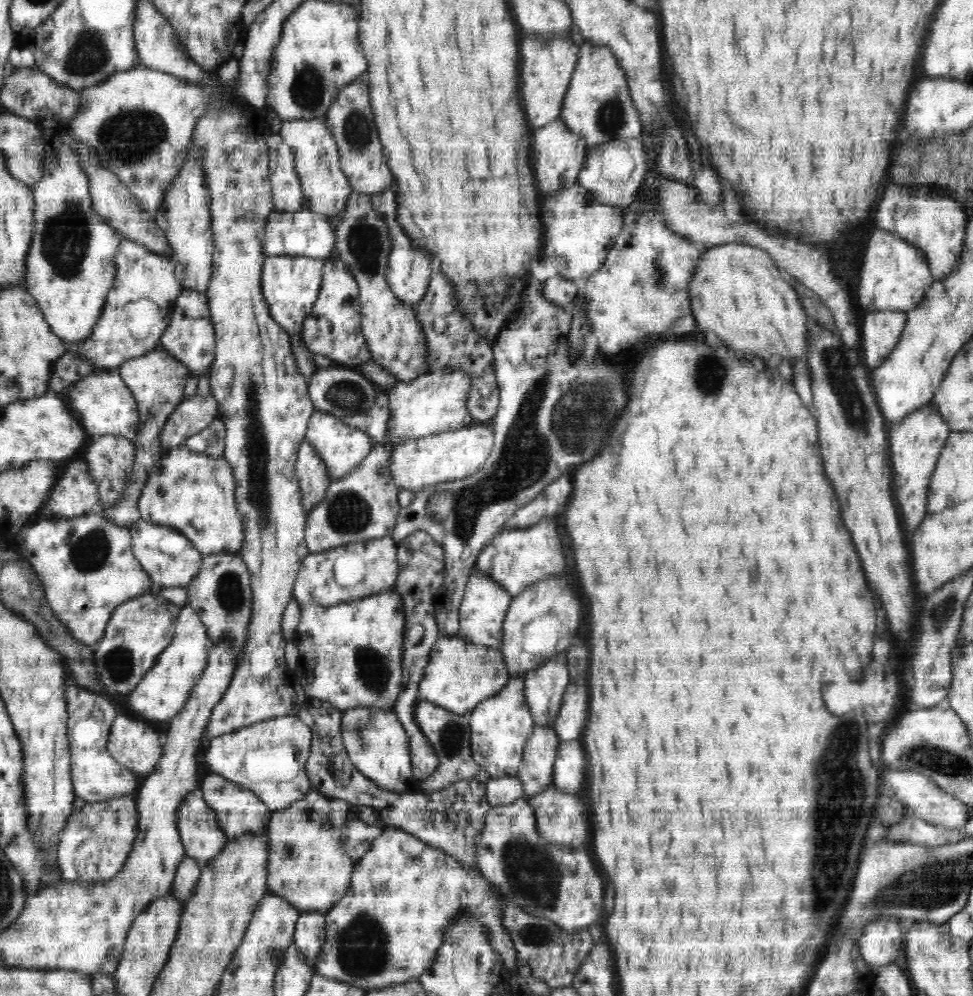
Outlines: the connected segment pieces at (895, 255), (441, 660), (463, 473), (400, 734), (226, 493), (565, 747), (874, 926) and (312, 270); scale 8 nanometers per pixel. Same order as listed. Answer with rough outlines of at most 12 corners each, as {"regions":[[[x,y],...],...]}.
{"regions":[[[872,232],[858,285],[868,312],[911,311],[934,281],[922,250]],[[440,635],[422,700],[468,715],[512,678],[501,650]],[[490,422],[393,447],[391,483],[418,493],[485,465]],[[394,708],[344,710],[343,746],[378,788],[412,793],[409,738]],[[169,449],[141,520],[202,554],[238,554],[245,530],[232,467]],[[582,741],[561,742],[553,785],[580,792],[586,778]],[[898,920],[869,922],[856,943],[869,966],[893,964]],[[267,257],[261,287],[270,316],[302,334],[325,260]]]}

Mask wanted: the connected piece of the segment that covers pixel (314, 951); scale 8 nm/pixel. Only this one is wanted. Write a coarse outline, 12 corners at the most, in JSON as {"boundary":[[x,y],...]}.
{"boundary":[[302,911],[293,944],[312,968],[325,941],[325,915]]}

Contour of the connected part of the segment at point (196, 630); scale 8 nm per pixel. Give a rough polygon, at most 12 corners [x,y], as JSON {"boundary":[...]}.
{"boundary":[[181,607],[172,642],[128,693],[142,720],[178,714],[208,664],[206,626]]}

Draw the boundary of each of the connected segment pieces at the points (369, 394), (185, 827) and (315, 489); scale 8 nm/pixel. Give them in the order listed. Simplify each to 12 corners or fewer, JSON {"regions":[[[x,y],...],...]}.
{"regions":[[[343,366],[308,381],[316,410],[365,413],[382,390]],[[200,790],[182,799],[177,827],[200,866],[229,841]],[[306,439],[295,469],[308,514],[332,480],[324,461]]]}

